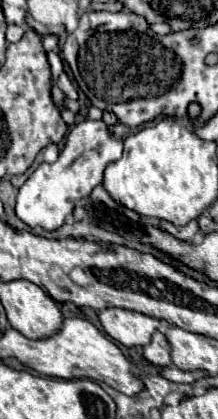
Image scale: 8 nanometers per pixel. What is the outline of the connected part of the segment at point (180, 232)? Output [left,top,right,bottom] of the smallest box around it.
[156,220,198,240]

